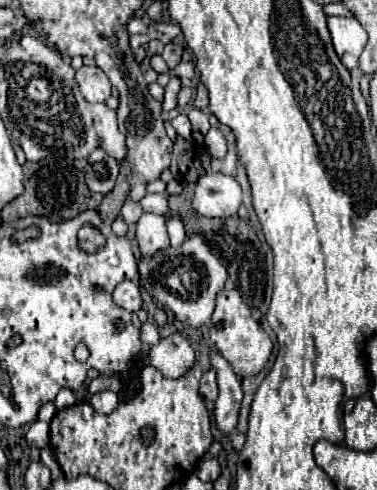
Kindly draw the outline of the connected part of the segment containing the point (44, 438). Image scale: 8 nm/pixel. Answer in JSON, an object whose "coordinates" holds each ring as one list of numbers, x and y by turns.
{"coordinates":[[34,421,34,425,28,429,26,433,26,441,28,445,36,447,36,449,44,449,48,447,50,443,50,429,48,429,48,423,44,421]]}

